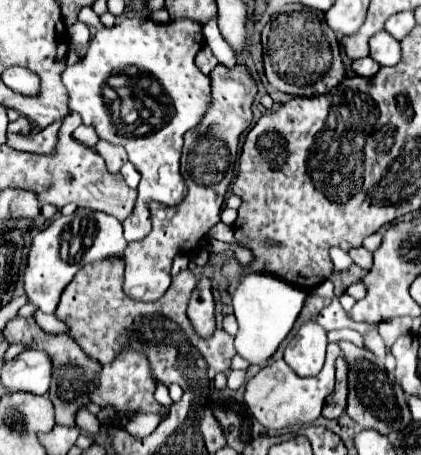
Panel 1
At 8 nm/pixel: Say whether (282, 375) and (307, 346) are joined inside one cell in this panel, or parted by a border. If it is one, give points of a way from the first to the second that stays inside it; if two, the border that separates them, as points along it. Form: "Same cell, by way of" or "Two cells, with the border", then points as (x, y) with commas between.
Two cells, with the border (284, 359), (299, 377), (318, 375), (326, 361), (328, 343)

